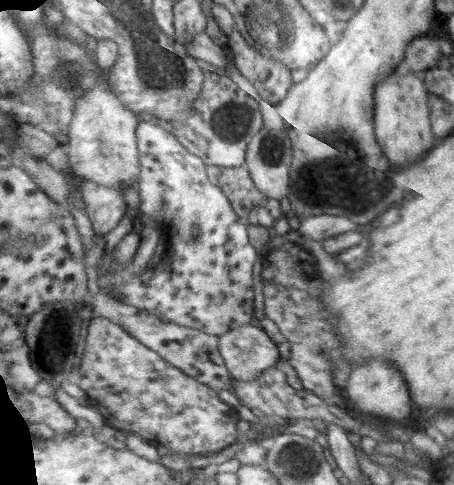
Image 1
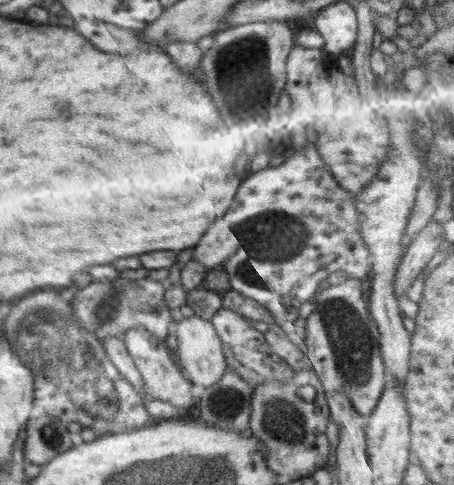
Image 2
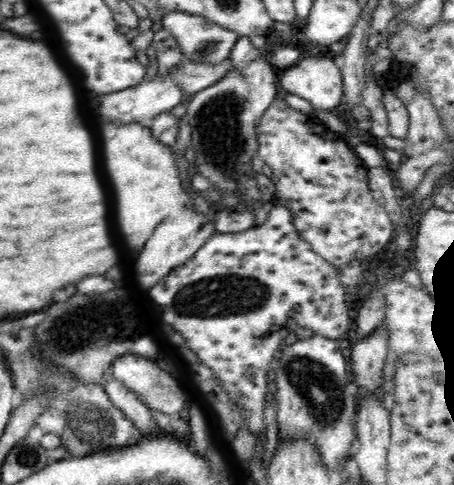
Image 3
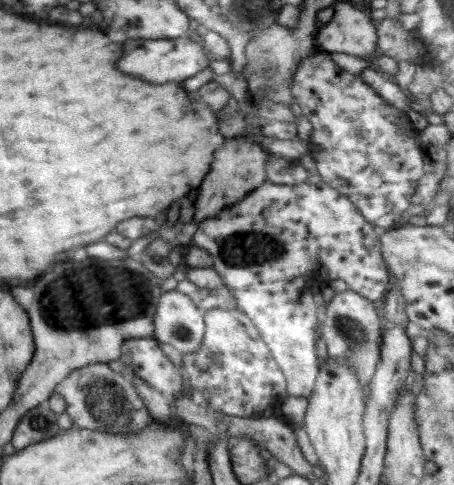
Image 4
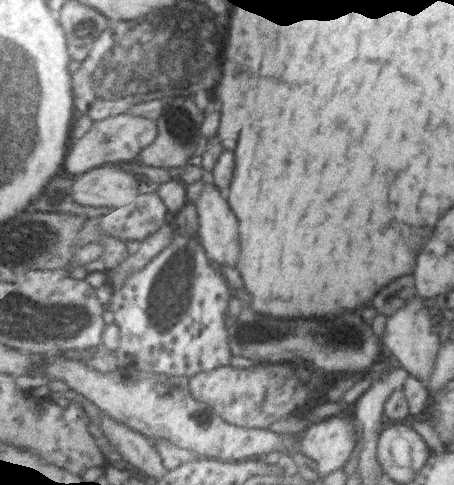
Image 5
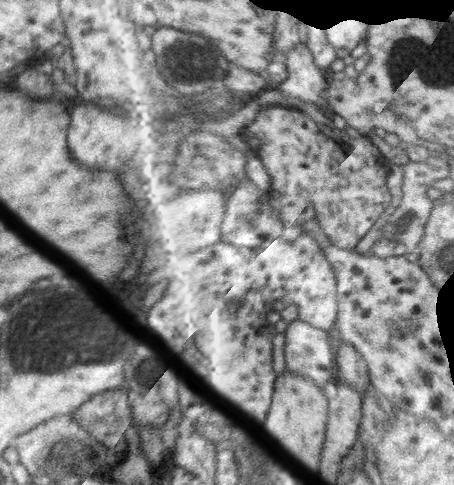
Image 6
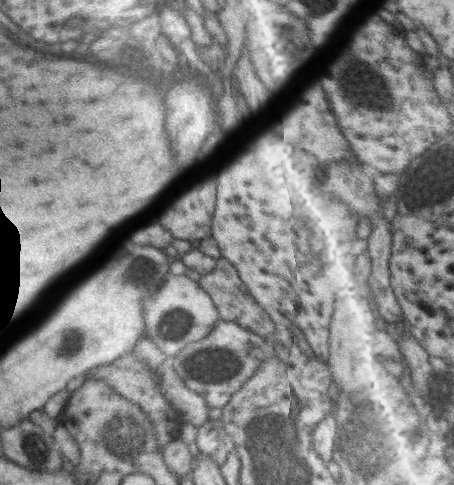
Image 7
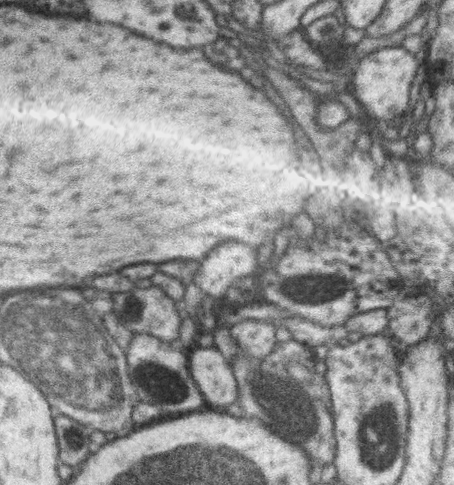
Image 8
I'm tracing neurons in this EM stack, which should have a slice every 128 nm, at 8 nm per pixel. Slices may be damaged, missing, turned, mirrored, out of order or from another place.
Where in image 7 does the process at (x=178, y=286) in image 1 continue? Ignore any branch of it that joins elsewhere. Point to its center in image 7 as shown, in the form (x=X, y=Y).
(x=261, y=234)

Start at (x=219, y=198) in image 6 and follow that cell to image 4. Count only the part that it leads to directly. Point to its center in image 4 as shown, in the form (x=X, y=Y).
(x=240, y=167)

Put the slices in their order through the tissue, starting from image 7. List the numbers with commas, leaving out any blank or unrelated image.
7, 1, 6, 4, 3, 2, 5, 8

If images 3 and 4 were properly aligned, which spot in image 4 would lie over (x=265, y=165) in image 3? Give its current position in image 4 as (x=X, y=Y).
(x=310, y=122)

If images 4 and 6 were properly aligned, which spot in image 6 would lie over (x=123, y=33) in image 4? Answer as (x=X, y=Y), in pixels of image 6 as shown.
(x=83, y=97)

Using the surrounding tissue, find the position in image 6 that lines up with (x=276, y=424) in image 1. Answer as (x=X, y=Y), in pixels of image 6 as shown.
(x=194, y=113)

